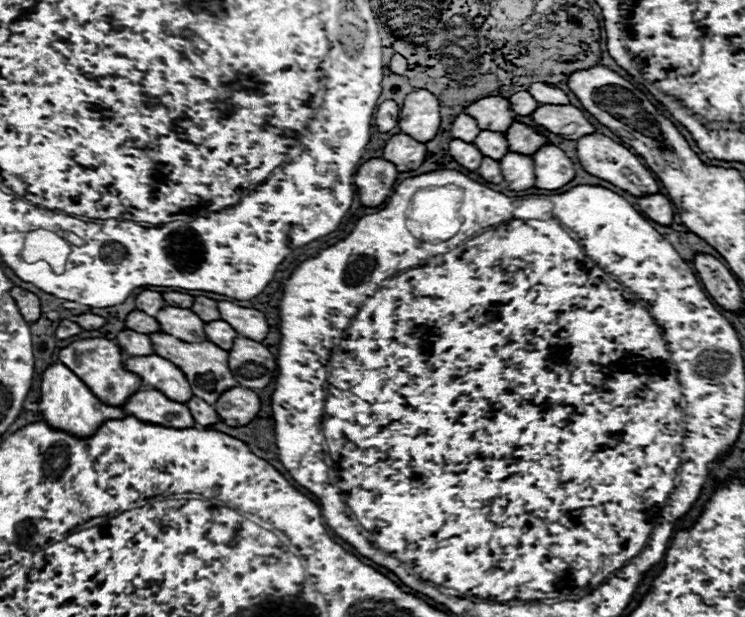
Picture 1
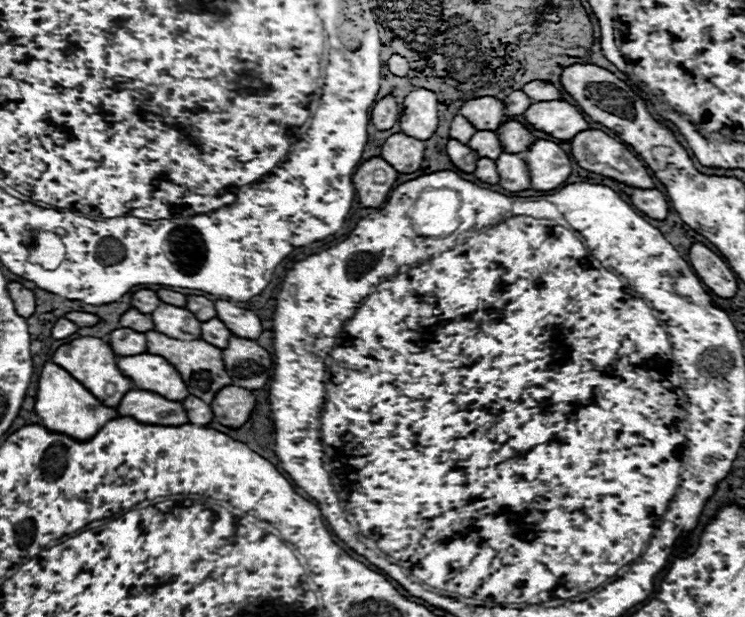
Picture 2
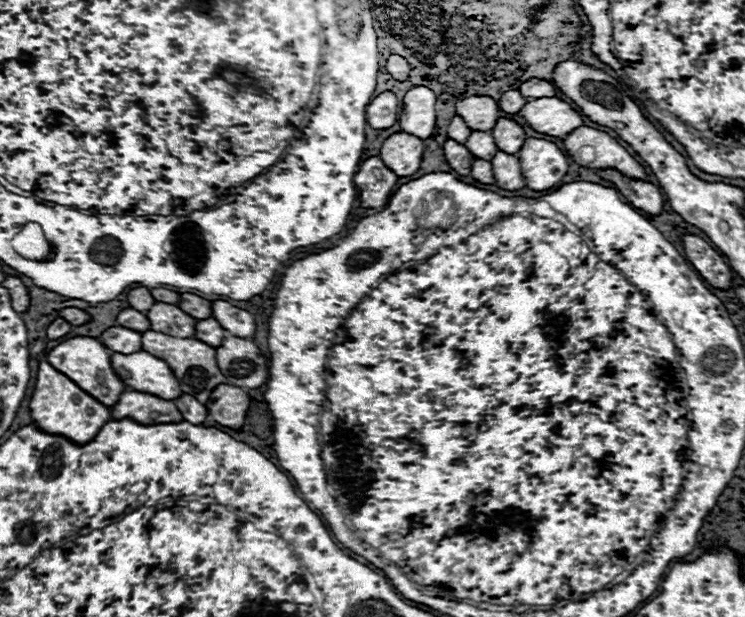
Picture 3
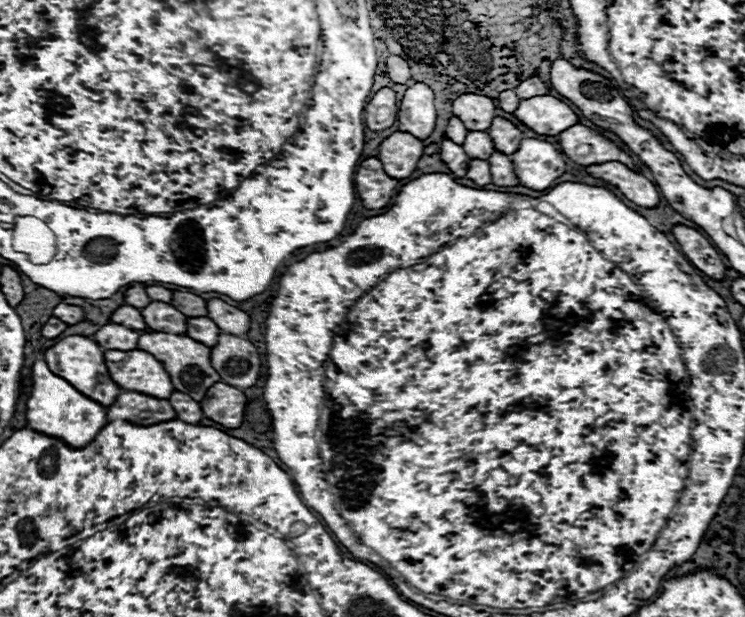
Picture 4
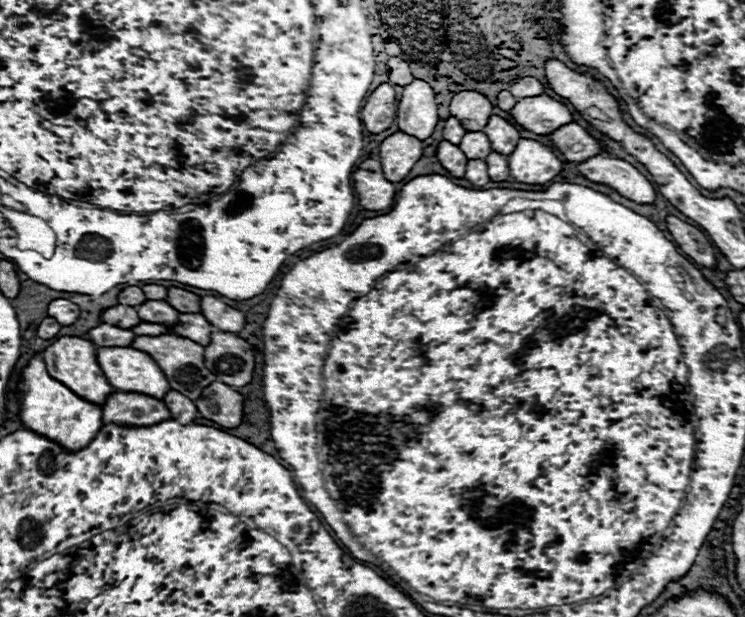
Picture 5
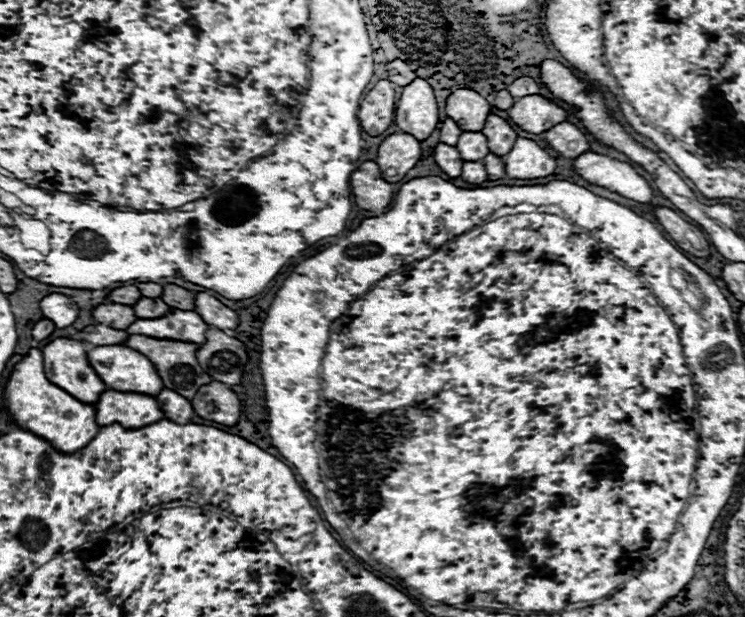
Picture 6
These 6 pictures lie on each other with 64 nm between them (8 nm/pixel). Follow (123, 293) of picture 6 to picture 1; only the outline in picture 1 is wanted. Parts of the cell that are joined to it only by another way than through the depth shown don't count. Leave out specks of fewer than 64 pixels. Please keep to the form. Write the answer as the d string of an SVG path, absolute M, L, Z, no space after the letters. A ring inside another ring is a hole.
M144 290L144 292L138 294L138 298L136 298L136 308L142 310L142 312L146 312L148 316L156 316L164 306L166 306L166 300L162 298L160 292Z

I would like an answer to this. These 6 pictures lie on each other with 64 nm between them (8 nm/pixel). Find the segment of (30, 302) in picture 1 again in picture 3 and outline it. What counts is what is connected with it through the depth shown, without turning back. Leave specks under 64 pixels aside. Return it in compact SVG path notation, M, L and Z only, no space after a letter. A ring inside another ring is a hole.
M8 276L4 280L4 286L8 288L8 294L12 298L12 304L14 304L14 310L16 312L26 312L30 308L30 294L28 294L28 288L20 282L20 278L14 278L14 276Z

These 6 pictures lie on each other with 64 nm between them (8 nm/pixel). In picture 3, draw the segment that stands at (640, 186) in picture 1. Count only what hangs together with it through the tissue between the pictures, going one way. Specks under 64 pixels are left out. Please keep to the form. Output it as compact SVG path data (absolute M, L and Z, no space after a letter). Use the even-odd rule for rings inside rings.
M576 128L574 132L570 132L564 138L564 146L568 156L584 166L584 168L592 168L592 170L608 170L614 168L618 170L622 176L630 176L634 180L644 180L648 182L648 174L644 170L644 166L640 166L626 148L622 148L612 136L608 136L606 132L594 130L594 128ZM582 146L590 146L594 150L594 158L592 160L580 160L580 148Z

